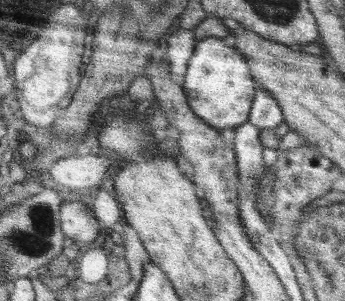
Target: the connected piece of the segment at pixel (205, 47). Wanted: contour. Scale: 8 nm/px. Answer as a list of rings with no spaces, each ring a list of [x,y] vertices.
[[[211,37],[196,43],[184,75],[182,90],[188,107],[215,130],[235,128],[248,121],[256,92],[248,62],[245,54],[235,50],[230,40]]]

